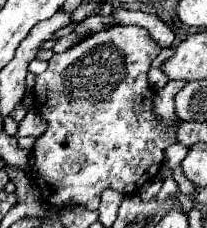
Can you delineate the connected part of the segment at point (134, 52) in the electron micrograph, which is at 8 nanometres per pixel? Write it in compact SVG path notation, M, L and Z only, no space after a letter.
M117 24L87 36L61 54L53 54L49 68L35 76L33 92L37 98L37 110L47 120L47 130L35 142L35 164L31 172L45 202L57 208L79 204L87 210L97 210L105 188L131 194L157 174L165 148L177 144L175 128L181 124L179 120L173 126L159 124L159 118L153 112L155 91L147 82L147 72L159 52L159 44L151 40L145 28Z

